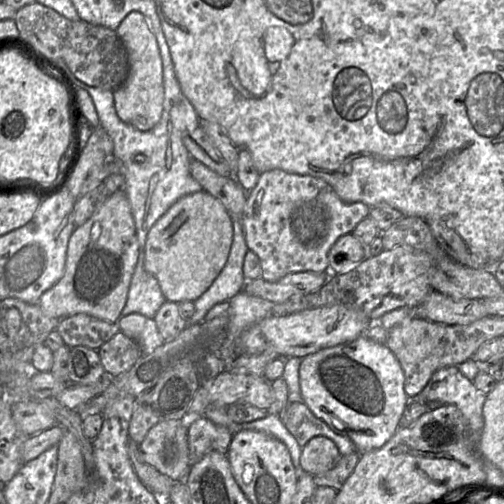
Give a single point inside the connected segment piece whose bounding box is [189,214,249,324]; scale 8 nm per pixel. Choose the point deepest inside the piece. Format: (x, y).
(231, 280)

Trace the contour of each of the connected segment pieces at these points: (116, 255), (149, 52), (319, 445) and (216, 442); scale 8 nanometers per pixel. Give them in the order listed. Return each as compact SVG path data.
M120 189L106 198L94 214L81 226L75 228L67 247L65 271L61 279L46 290L38 305L49 317L62 319L78 313L85 313L110 323L118 323L125 306L131 279L139 257L136 226L129 199Z
M130 12L120 23L116 34L127 52L129 73L125 82L113 91L114 106L119 119L140 131L153 129L163 112L164 87L162 60L149 23L140 12Z
M316 436L302 447L301 470L312 476L320 476L332 469L340 459L336 445L324 436Z
M200 416L188 423L188 444L191 465L199 462L207 453L228 452L234 434L225 426Z

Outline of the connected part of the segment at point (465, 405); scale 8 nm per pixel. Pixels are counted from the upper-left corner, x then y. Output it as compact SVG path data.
M457 366L436 370L419 394L427 403L436 401L457 406L477 441L484 426L483 407L487 394L465 377Z

